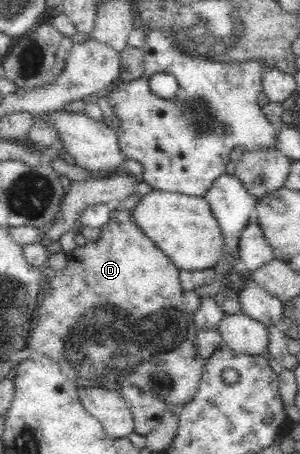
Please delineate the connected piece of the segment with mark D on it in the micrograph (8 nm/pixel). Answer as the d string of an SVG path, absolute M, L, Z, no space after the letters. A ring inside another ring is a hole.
M114 210L109 212L109 220L100 227L100 235L96 242L88 242L84 246L77 245L71 250L67 258L67 266L59 270L54 278L49 278L43 292L43 302L36 307L33 313L32 333L26 346L33 355L47 355L60 367L61 372L74 384L75 387L87 389L90 387L102 387L106 390L117 391L124 387L135 386L155 399L160 399L165 404L185 405L195 398L202 377L205 361L198 356L196 349L196 333L193 314L188 313L183 304L184 290L180 284L180 270L177 269L169 258L155 246L143 231L132 221L131 210Z

